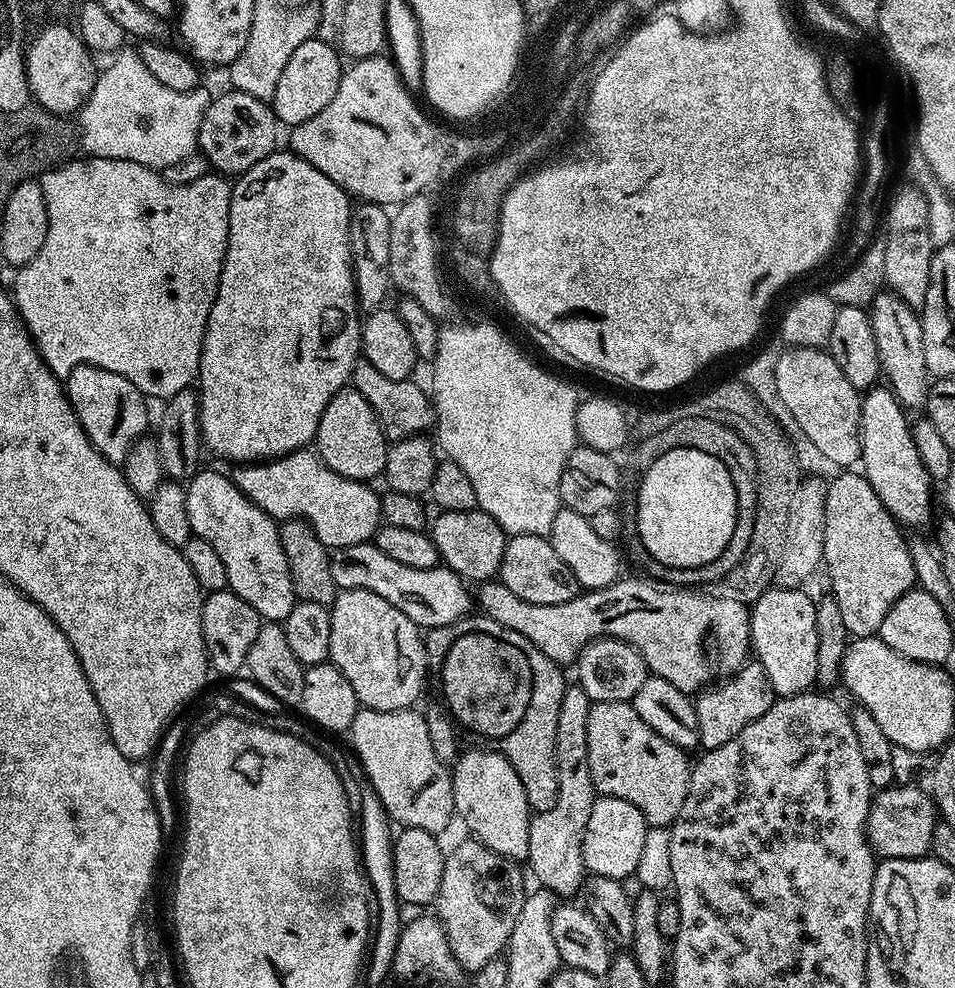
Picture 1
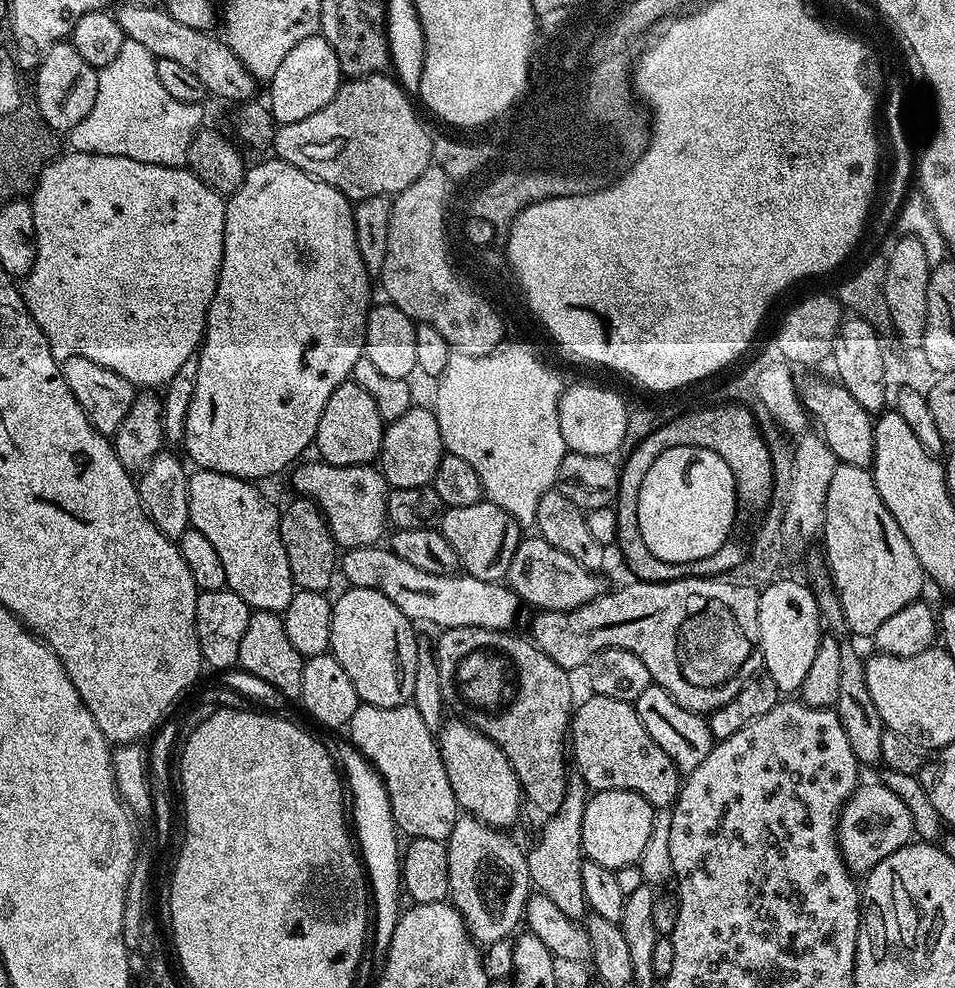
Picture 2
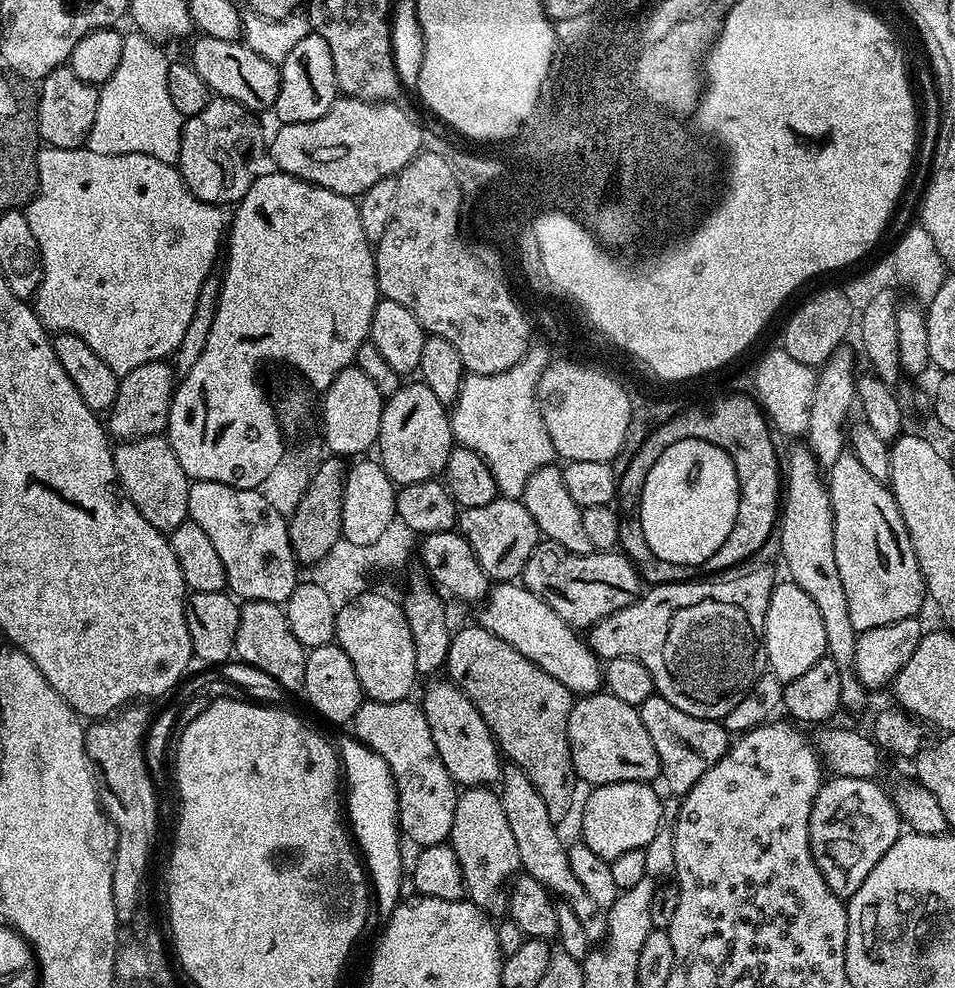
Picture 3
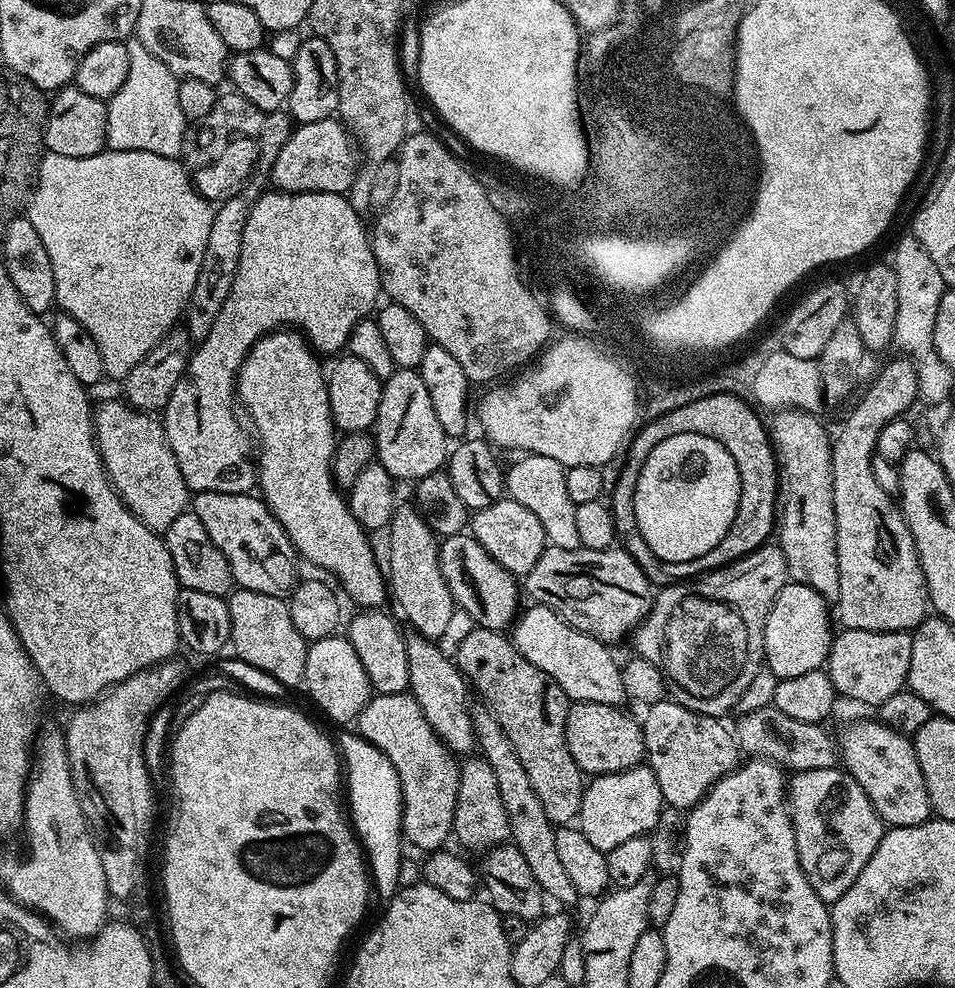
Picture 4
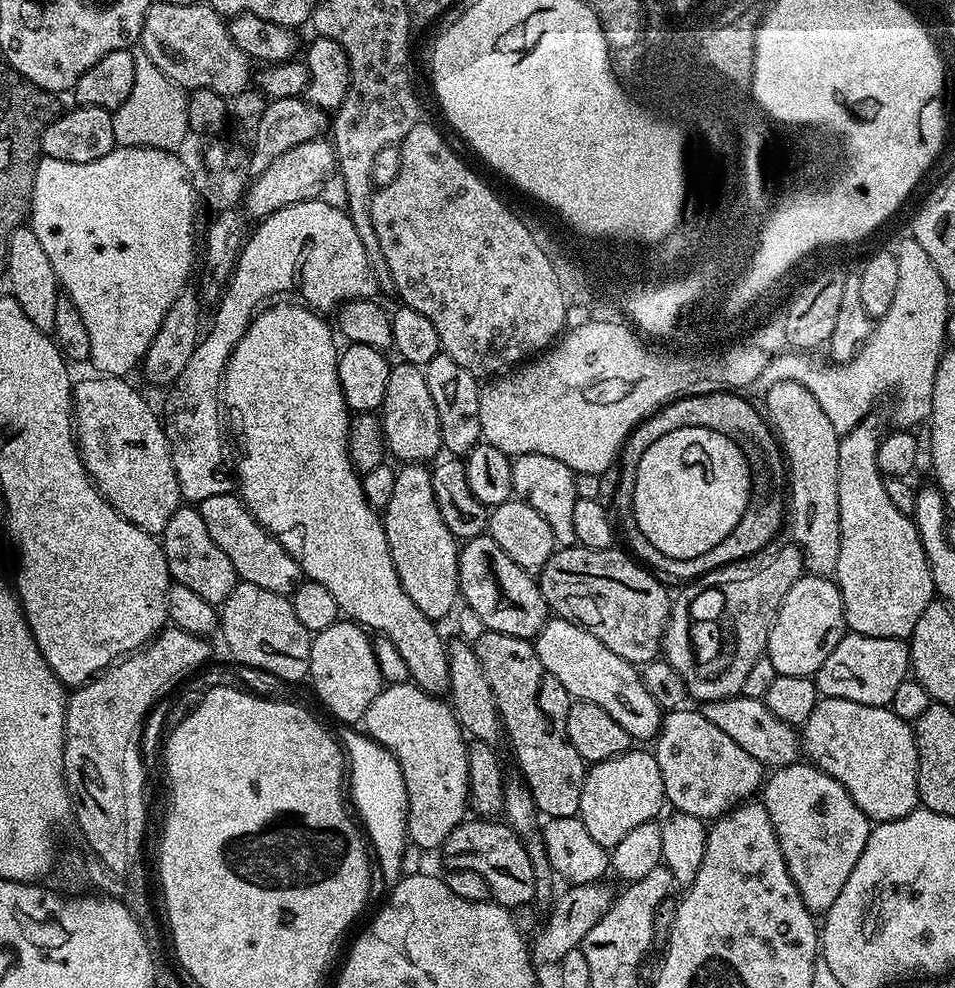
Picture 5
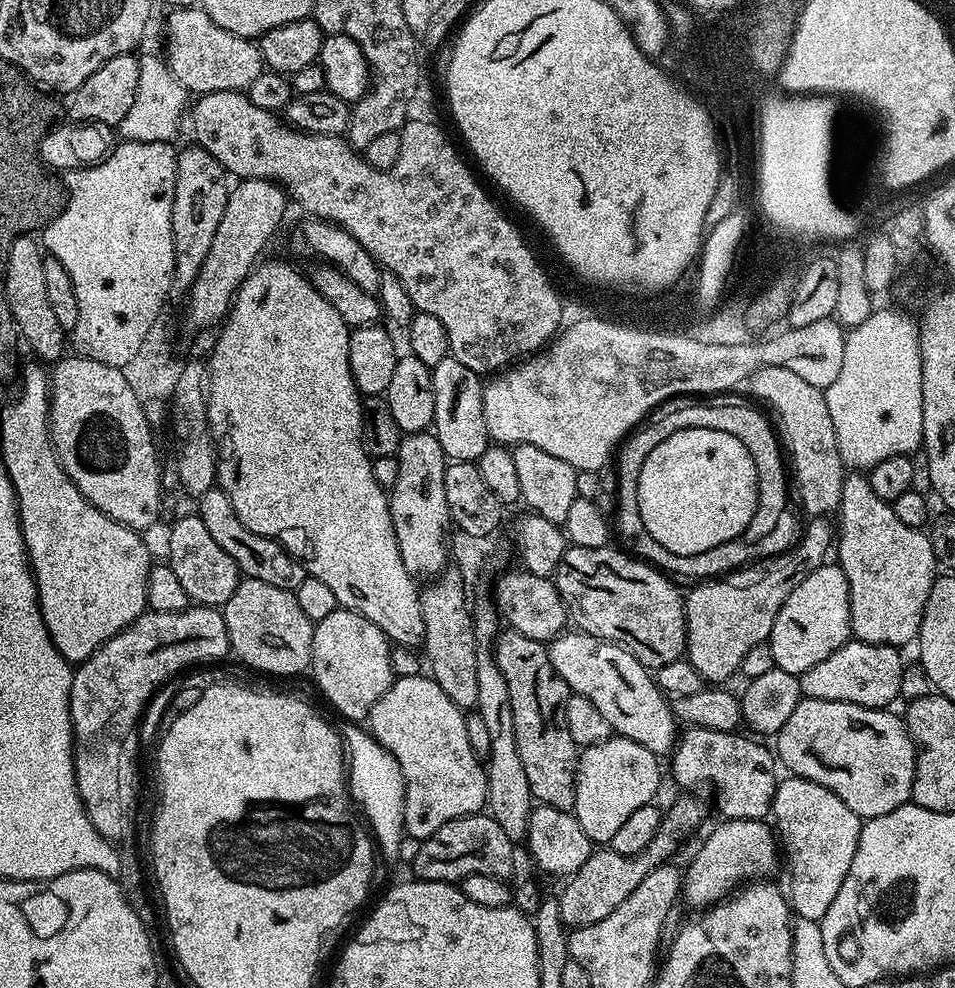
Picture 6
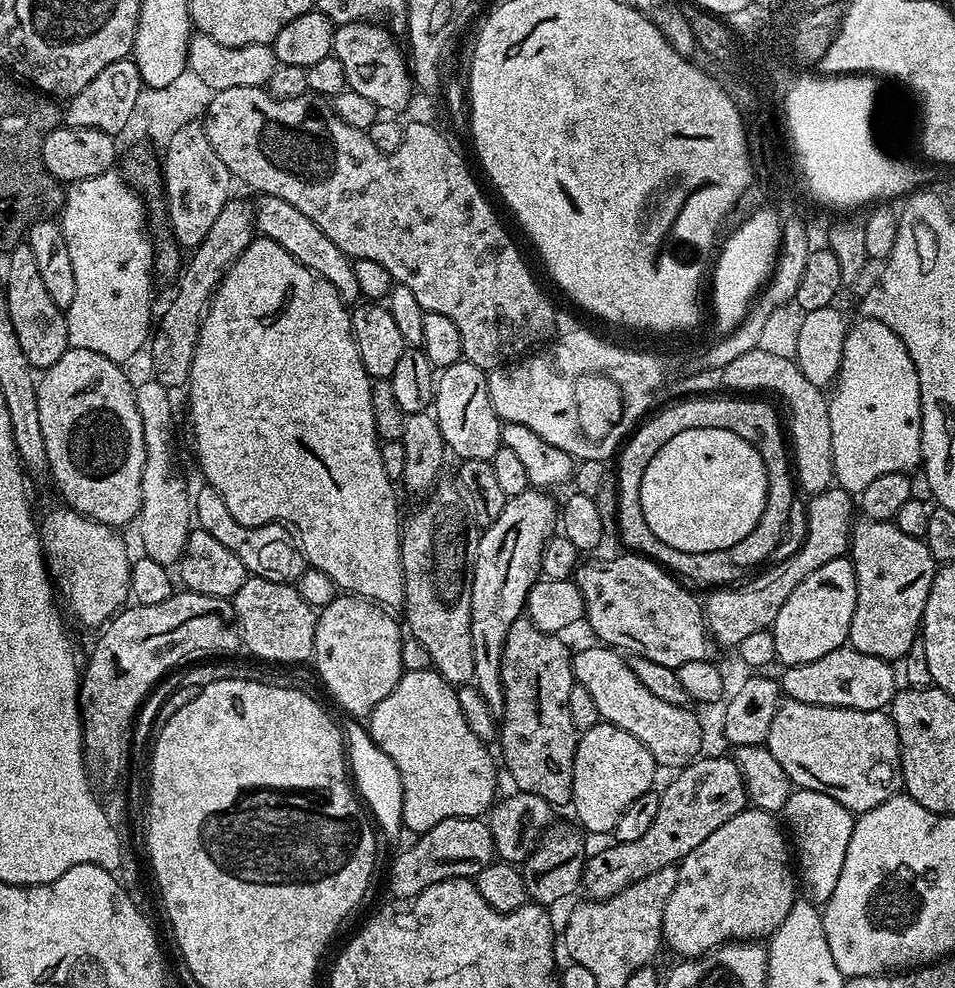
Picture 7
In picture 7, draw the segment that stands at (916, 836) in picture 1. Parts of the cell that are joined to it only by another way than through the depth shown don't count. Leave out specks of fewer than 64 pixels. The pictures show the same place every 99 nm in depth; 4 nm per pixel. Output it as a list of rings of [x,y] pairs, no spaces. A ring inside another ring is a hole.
[[[796,788],[790,798],[786,798],[782,820],[794,845],[798,884],[803,895],[817,906],[827,904],[830,894],[834,894],[834,886],[838,886],[842,862],[846,862],[846,846],[850,846],[854,823],[853,813],[848,812],[846,806],[839,804],[834,798],[830,798],[830,794],[822,794],[809,788]]]

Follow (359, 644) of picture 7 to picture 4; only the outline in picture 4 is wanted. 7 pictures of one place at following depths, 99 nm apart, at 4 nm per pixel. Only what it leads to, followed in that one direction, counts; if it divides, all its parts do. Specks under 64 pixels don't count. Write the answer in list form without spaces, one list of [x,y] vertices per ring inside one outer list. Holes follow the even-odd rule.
[[[344,634],[327,636],[309,643],[302,688],[308,691],[309,698],[330,719],[340,724],[347,720],[355,721],[374,695],[372,683],[366,678],[366,670],[362,670],[362,661]]]

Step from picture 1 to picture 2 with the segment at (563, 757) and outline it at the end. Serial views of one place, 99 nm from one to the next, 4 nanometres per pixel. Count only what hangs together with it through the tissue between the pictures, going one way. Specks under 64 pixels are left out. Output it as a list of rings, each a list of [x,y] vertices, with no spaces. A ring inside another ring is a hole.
[[[578,774],[569,775],[562,806],[543,821],[540,837],[526,852],[532,888],[546,894],[546,898],[550,898],[550,902],[555,902],[558,910],[566,914],[566,918],[579,921],[583,921],[588,912],[586,894],[582,894],[582,862],[586,859],[582,850],[582,814],[588,805],[588,797],[584,779]]]

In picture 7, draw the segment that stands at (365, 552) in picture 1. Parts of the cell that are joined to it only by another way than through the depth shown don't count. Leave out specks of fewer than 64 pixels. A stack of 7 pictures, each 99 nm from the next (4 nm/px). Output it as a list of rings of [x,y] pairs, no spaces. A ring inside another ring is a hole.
[[[611,646],[584,648],[572,657],[572,675],[575,683],[590,690],[590,698],[598,706],[601,721],[634,734],[646,750],[656,759],[661,769],[679,769],[697,759],[700,748],[700,720],[691,712],[691,707],[679,704],[670,706],[662,698],[654,698],[646,686],[634,674],[631,663]],[[621,656],[621,657],[620,657]],[[623,658],[625,660],[623,660]]]

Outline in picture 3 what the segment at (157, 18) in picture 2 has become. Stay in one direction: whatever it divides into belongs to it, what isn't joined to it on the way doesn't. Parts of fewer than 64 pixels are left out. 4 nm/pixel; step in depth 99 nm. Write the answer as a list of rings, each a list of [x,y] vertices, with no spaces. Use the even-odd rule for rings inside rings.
[[[197,35],[191,41],[190,63],[194,71],[206,82],[209,93],[224,99],[236,100],[255,114],[275,109],[280,89],[280,69],[272,61],[262,58],[239,39],[222,41],[204,35]]]

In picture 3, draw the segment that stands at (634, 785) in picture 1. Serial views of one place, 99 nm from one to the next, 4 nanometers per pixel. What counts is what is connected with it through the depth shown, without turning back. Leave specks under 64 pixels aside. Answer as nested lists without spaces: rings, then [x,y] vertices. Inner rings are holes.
[[[597,690],[591,694],[581,695],[573,703],[568,723],[568,741],[570,742],[570,758],[576,775],[583,783],[585,780],[588,786],[613,784],[614,782],[646,784],[655,781],[660,776],[658,750],[654,750],[654,741],[650,738],[646,726],[642,726],[639,707],[614,698],[606,690]]]

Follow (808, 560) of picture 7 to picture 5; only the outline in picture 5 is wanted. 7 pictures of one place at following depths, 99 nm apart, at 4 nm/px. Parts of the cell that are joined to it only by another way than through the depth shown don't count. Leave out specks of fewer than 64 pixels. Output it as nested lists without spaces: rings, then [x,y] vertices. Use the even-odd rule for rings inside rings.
[[[791,542],[785,544],[785,548],[769,546],[736,564],[707,572],[705,576],[685,583],[688,585],[677,596],[675,593],[670,604],[668,624],[664,628],[662,656],[670,666],[674,666],[674,670],[678,670],[693,701],[707,702],[741,695],[746,673],[760,656],[765,655],[778,606],[782,606],[782,598],[786,598],[786,590],[790,590],[790,586],[794,586],[794,582],[798,582],[798,578],[806,572],[800,547]]]

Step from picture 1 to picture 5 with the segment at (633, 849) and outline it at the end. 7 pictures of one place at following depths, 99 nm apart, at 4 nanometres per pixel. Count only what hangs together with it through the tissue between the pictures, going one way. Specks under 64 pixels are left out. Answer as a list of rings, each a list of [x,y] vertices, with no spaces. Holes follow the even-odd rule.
[[[629,750],[591,765],[584,774],[578,815],[590,838],[594,838],[598,846],[609,850],[622,842],[622,837],[630,834],[634,826],[656,820],[661,815],[660,807],[666,804],[662,770],[658,770],[655,755],[651,751],[636,751]]]

